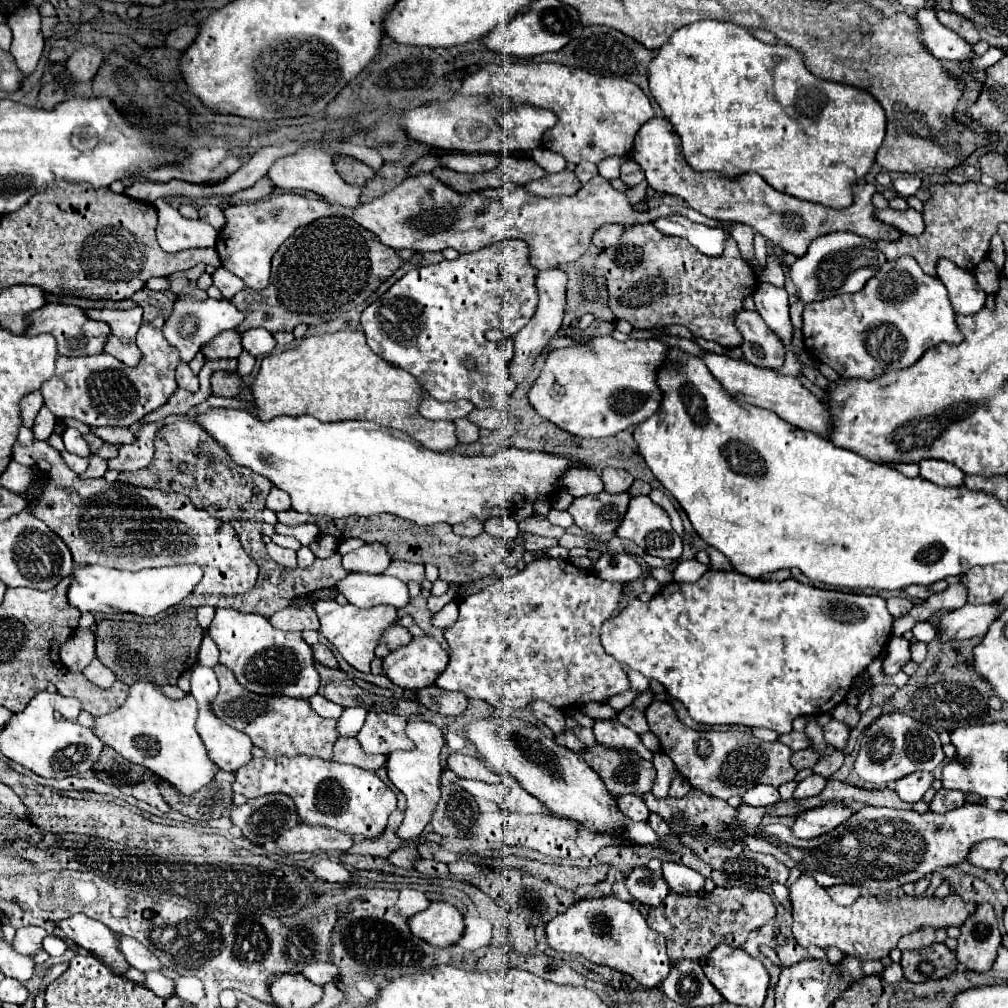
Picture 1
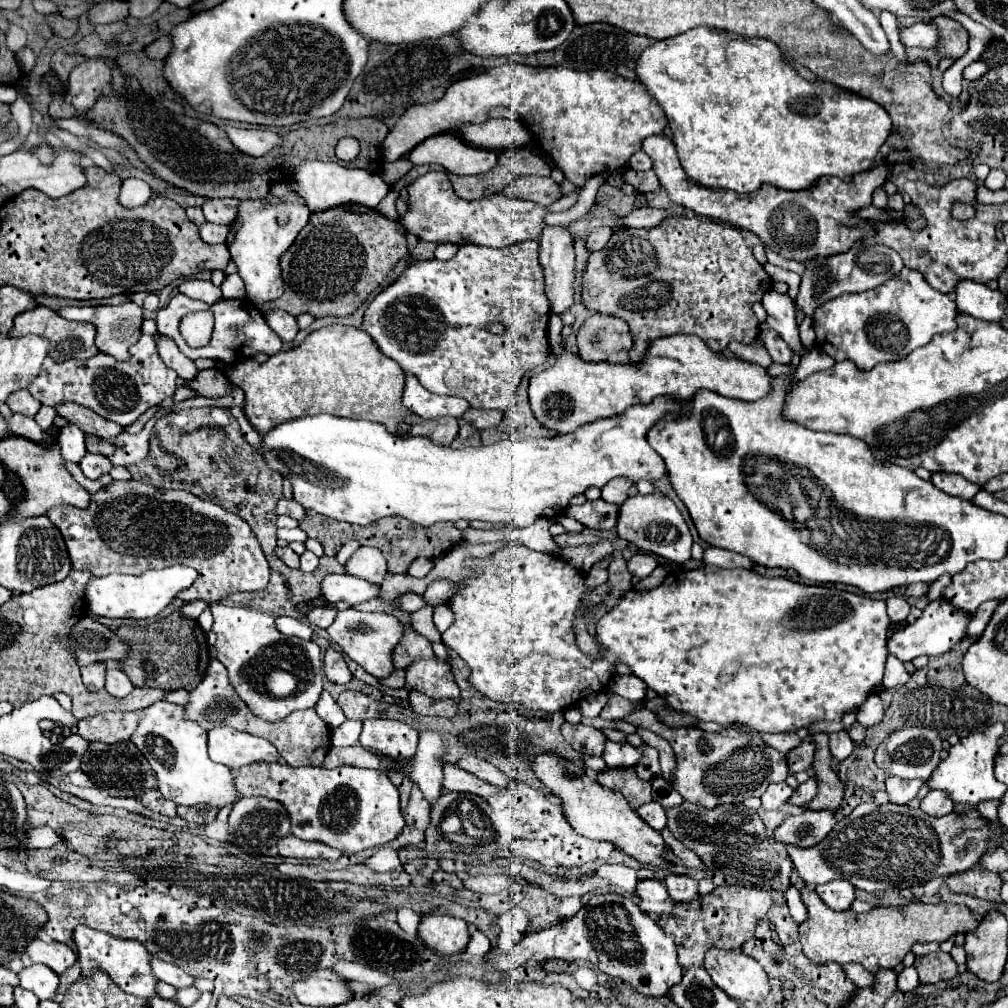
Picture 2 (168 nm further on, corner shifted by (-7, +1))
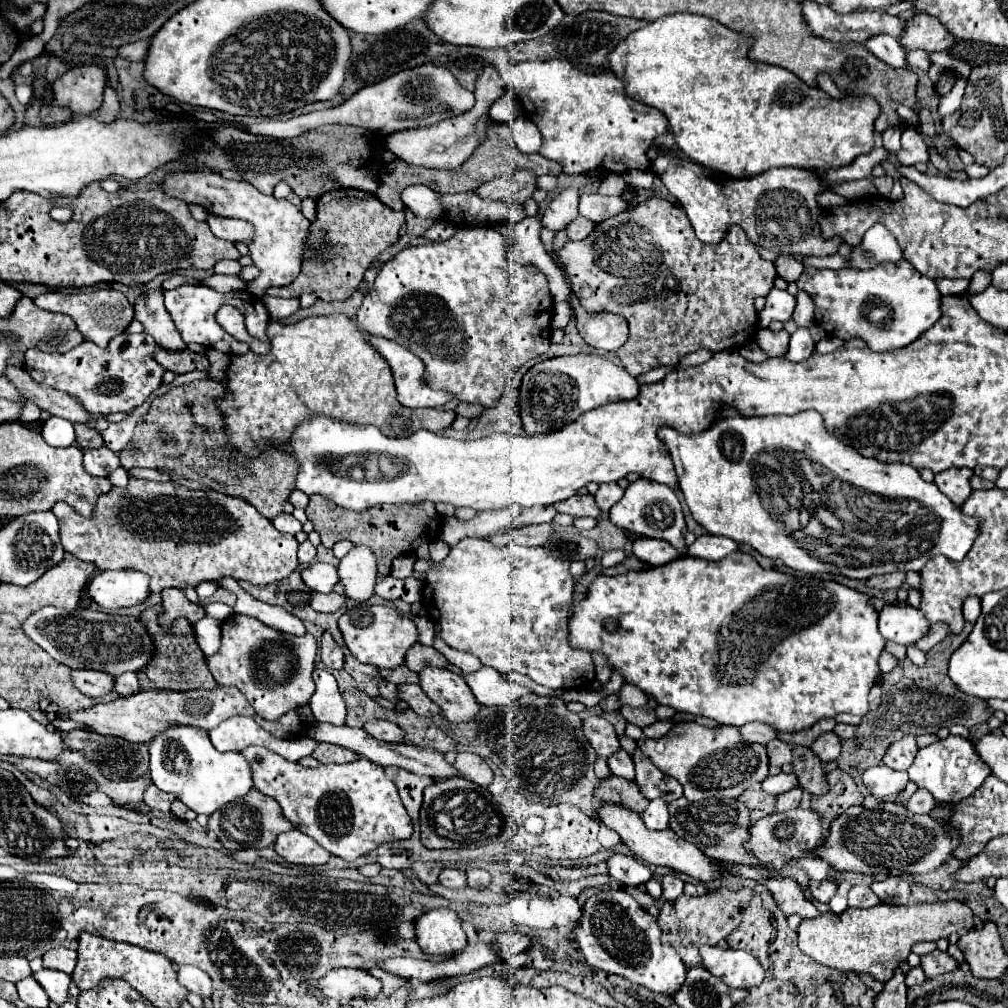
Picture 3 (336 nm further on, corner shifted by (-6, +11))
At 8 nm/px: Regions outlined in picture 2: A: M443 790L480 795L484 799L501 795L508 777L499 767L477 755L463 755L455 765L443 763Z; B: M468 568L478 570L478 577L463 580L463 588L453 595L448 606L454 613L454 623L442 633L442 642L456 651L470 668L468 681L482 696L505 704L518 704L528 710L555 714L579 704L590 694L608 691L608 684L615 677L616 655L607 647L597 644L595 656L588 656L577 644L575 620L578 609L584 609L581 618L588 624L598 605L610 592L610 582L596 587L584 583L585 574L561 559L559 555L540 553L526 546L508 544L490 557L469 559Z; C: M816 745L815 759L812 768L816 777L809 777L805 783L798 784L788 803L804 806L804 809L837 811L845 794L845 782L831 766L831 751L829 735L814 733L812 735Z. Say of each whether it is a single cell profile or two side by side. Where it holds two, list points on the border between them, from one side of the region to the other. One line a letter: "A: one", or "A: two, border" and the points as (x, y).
A: two, border (455, 765), (457, 764), (464, 770), (501, 788)
B: one
C: two, border (815, 777), (817, 792), (803, 805)

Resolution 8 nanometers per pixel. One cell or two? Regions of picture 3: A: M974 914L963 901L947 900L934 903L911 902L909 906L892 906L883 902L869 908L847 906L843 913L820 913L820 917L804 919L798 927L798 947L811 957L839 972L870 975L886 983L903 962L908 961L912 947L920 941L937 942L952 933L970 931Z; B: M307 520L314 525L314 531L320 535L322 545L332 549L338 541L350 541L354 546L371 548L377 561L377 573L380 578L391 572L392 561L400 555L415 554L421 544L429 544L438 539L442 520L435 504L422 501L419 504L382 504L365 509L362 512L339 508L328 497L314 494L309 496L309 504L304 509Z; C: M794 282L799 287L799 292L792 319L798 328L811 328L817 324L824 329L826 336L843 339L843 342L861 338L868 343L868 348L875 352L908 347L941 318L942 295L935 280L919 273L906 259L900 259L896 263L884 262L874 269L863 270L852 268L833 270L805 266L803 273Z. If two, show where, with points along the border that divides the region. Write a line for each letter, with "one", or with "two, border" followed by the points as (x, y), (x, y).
A: one
B: one
C: two, border (799, 290), (803, 291), (813, 303), (813, 319), (815, 324)

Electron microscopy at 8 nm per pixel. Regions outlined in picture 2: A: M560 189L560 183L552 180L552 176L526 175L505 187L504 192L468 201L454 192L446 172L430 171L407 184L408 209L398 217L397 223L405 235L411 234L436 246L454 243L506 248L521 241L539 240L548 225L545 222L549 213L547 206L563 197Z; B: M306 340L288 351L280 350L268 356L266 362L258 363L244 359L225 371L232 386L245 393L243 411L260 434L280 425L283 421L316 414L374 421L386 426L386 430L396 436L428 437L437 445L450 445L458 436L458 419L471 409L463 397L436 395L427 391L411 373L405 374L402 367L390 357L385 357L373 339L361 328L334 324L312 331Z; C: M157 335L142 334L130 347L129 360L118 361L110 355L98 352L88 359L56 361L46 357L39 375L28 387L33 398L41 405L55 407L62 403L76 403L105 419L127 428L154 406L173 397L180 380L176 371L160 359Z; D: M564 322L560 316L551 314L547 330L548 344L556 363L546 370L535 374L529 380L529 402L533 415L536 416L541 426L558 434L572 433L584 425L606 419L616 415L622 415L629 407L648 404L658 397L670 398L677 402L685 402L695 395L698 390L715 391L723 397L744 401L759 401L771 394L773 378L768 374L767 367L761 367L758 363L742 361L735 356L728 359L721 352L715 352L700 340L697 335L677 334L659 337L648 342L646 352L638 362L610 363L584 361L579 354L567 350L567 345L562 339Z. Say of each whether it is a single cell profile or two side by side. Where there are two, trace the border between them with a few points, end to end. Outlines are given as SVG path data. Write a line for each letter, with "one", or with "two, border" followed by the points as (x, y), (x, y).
A: two, border (502, 192), (508, 196), (531, 200), (546, 206)
B: two, border (406, 374), (401, 400), (406, 407), (423, 418), (448, 415), (457, 420)
C: one
D: one

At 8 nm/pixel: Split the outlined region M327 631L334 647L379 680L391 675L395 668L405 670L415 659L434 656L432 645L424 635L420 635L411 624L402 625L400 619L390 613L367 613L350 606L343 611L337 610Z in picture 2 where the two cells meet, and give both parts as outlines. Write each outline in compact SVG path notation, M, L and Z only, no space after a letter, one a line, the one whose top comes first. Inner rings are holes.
M350 606L343 611L337 610L337 615L328 626L327 631L332 645L358 663L370 675L382 680L392 674L395 669L392 653L403 634L403 625L396 615L382 612L367 613Z
M411 624L403 625L402 637L392 653L394 668L403 669L418 658L434 656L432 645L424 635L420 635Z

